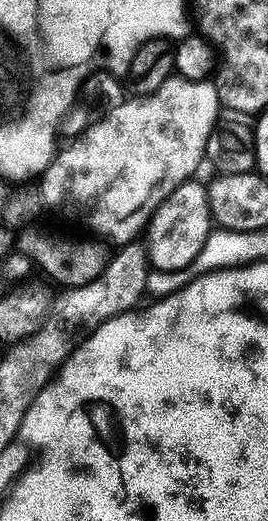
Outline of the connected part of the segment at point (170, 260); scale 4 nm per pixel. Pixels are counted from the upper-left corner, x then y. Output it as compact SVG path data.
M198 178L185 180L184 188L182 185L176 186L176 190L172 190L172 194L168 194L168 198L164 198L164 202L160 202L159 208L150 215L144 229L144 238L146 236L146 256L149 260L149 267L156 270L159 264L160 272L181 272L178 264L183 269L189 269L191 262L196 258L196 254L200 252L198 244L204 244L207 237L212 231L212 219L209 206L209 196L207 193L207 185L198 181Z

